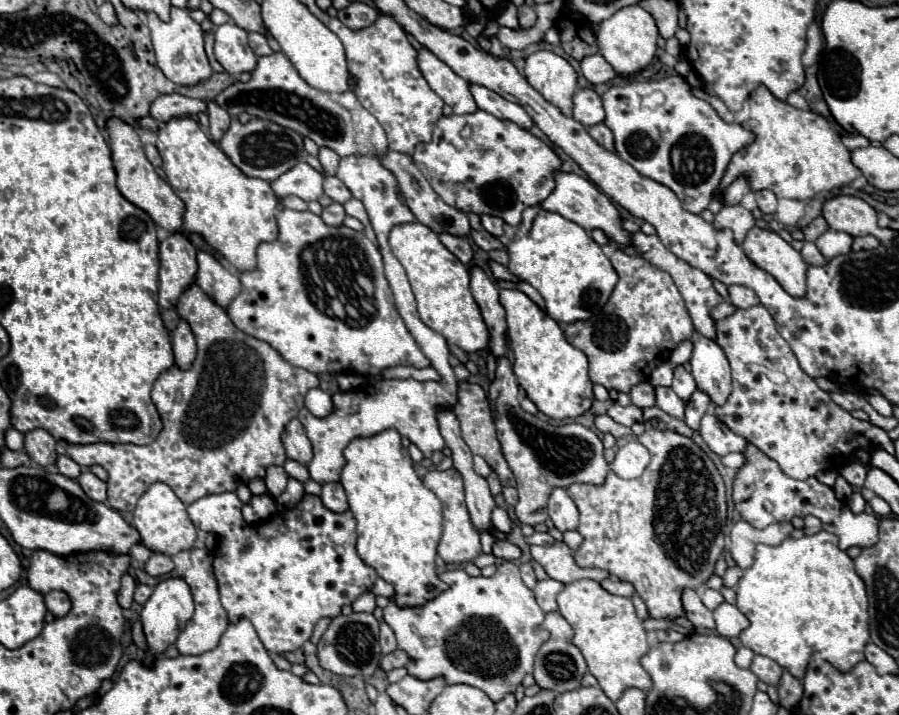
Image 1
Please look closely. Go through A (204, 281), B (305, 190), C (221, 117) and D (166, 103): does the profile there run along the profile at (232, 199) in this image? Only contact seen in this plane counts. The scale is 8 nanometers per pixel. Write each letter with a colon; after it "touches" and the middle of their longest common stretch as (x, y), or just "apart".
A: touches (225, 263)
B: touches (273, 192)
C: touches (211, 137)
D: touches (175, 118)

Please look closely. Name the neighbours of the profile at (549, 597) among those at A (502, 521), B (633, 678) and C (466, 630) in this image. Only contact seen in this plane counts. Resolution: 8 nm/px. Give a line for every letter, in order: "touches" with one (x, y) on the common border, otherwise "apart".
A: apart
B: touches (556, 598)
C: touches (537, 602)

